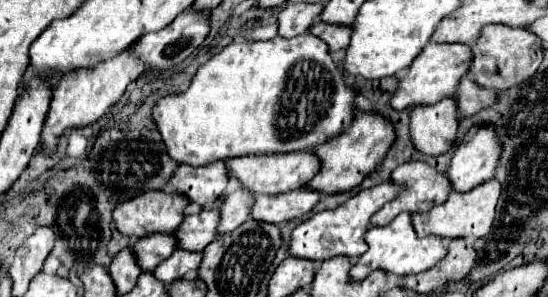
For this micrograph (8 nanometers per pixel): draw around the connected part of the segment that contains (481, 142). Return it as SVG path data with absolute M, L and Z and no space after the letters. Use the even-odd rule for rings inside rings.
M481 125L471 139L463 141L447 169L455 191L471 191L479 183L493 179L501 159L501 135L491 125Z

